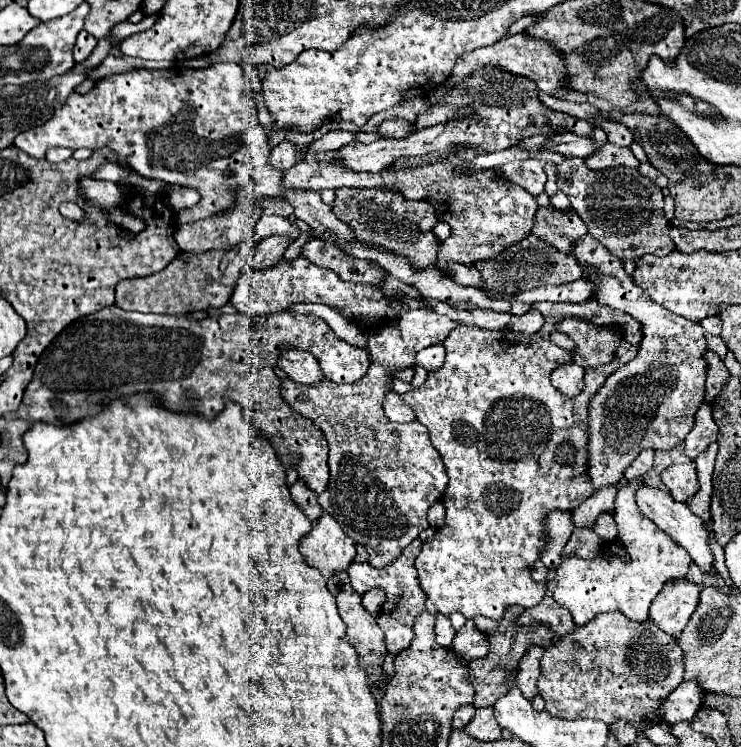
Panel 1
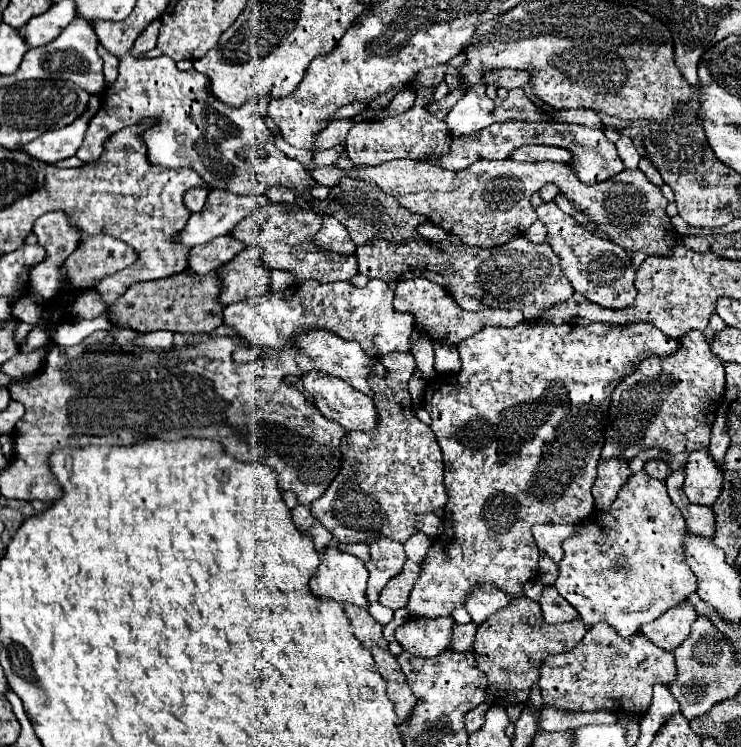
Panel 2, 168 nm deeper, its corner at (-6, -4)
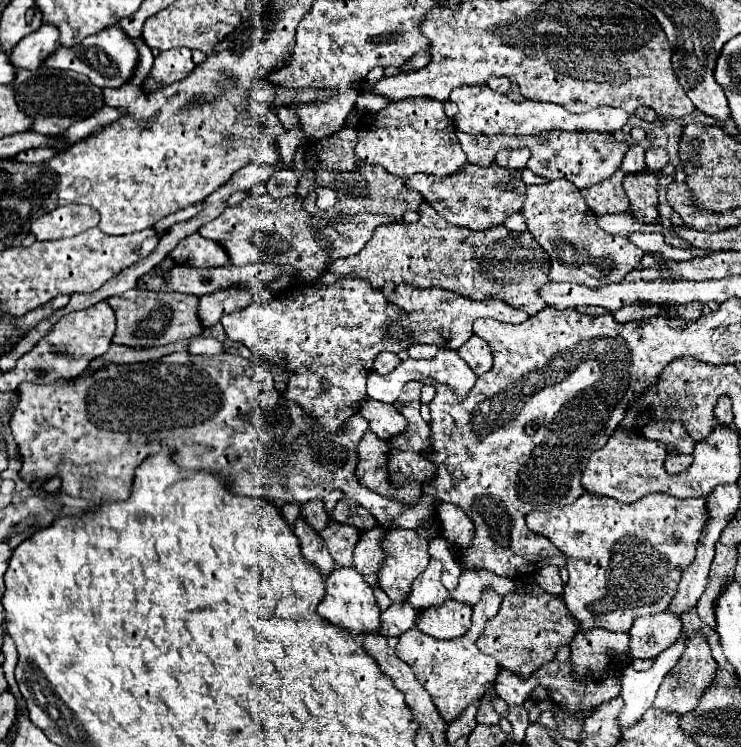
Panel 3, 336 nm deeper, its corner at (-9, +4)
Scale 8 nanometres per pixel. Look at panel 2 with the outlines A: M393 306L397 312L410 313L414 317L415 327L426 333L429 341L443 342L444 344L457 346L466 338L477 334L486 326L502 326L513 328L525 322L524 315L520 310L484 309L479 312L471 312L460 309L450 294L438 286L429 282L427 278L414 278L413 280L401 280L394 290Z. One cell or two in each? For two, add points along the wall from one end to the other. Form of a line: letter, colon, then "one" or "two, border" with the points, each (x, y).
A: one

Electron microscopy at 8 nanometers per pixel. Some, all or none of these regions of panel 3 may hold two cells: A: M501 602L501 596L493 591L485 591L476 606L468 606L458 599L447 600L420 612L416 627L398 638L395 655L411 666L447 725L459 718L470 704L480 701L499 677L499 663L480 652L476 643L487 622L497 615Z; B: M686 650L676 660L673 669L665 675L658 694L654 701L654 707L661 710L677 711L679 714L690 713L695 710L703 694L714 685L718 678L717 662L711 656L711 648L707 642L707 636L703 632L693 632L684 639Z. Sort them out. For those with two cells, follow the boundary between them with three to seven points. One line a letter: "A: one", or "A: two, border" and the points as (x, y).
A: two, border (472, 606), (469, 629), (463, 635), (453, 639), (437, 639), (415, 627)
B: one

